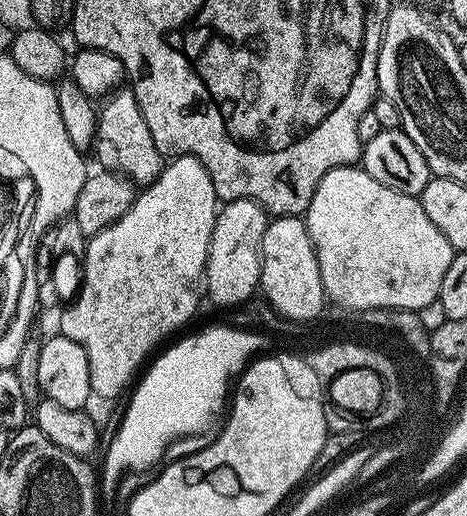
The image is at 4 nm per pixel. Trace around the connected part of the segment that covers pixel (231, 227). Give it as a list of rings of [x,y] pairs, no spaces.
[[[250,198],[232,200],[219,209],[204,275],[205,293],[210,293],[216,305],[233,308],[255,297],[262,281],[262,241],[267,221],[268,211]]]

